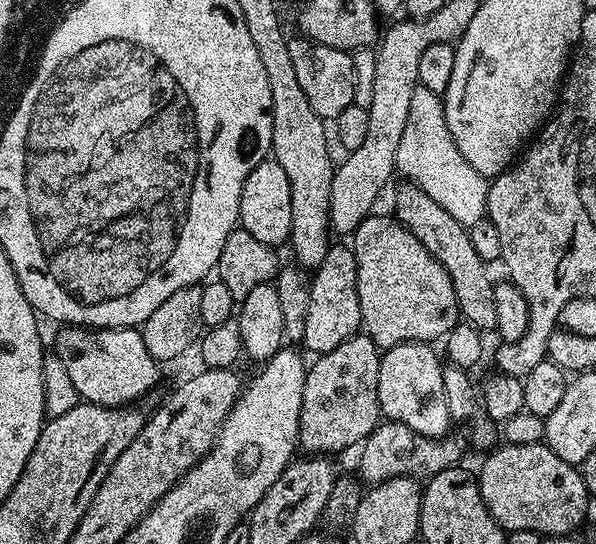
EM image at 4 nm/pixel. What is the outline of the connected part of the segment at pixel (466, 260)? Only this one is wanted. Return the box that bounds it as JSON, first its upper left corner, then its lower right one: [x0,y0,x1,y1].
[394,181,498,333]

